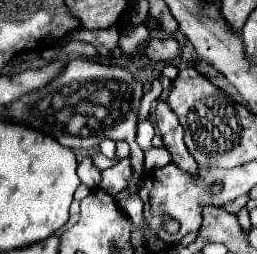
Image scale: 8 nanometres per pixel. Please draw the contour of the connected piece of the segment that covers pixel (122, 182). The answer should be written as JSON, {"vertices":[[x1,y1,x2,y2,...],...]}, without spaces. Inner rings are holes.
{"vertices":[[122,159,114,167,102,171,102,183,100,183,100,187,104,187,104,191,110,191,110,195,116,195,120,189,126,187,128,177,132,177,130,159]]}

